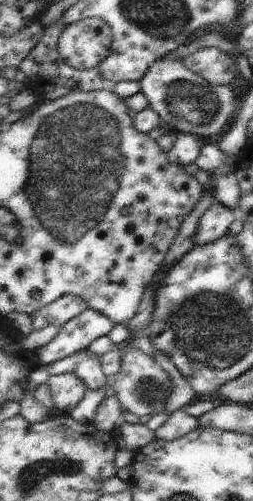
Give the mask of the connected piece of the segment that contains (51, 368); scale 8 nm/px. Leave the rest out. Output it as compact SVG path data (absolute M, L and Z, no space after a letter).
M88 349L78 351L58 363L48 365L48 373L54 375L66 375L66 373L74 373L78 375L88 389L98 389L102 385L110 385L110 381L106 379L104 371L102 371L102 363L96 355L92 355Z

